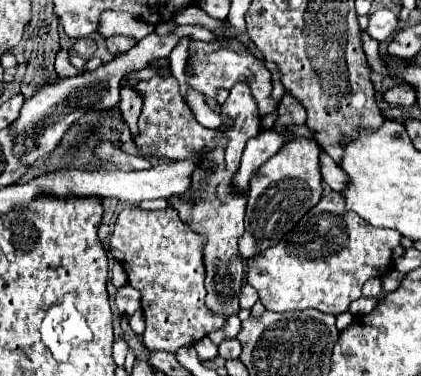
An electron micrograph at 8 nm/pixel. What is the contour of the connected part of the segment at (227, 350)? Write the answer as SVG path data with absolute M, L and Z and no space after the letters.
M230 339L230 343L220 343L218 353L222 359L238 359L240 357L240 343L236 339Z

